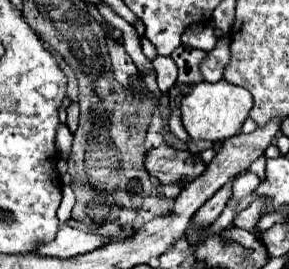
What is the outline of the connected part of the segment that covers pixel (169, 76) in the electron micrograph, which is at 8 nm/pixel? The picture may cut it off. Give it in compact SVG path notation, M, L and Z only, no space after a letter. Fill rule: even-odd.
M157 55L152 63L157 73L158 88L162 95L168 95L170 89L176 83L178 68L170 56Z

